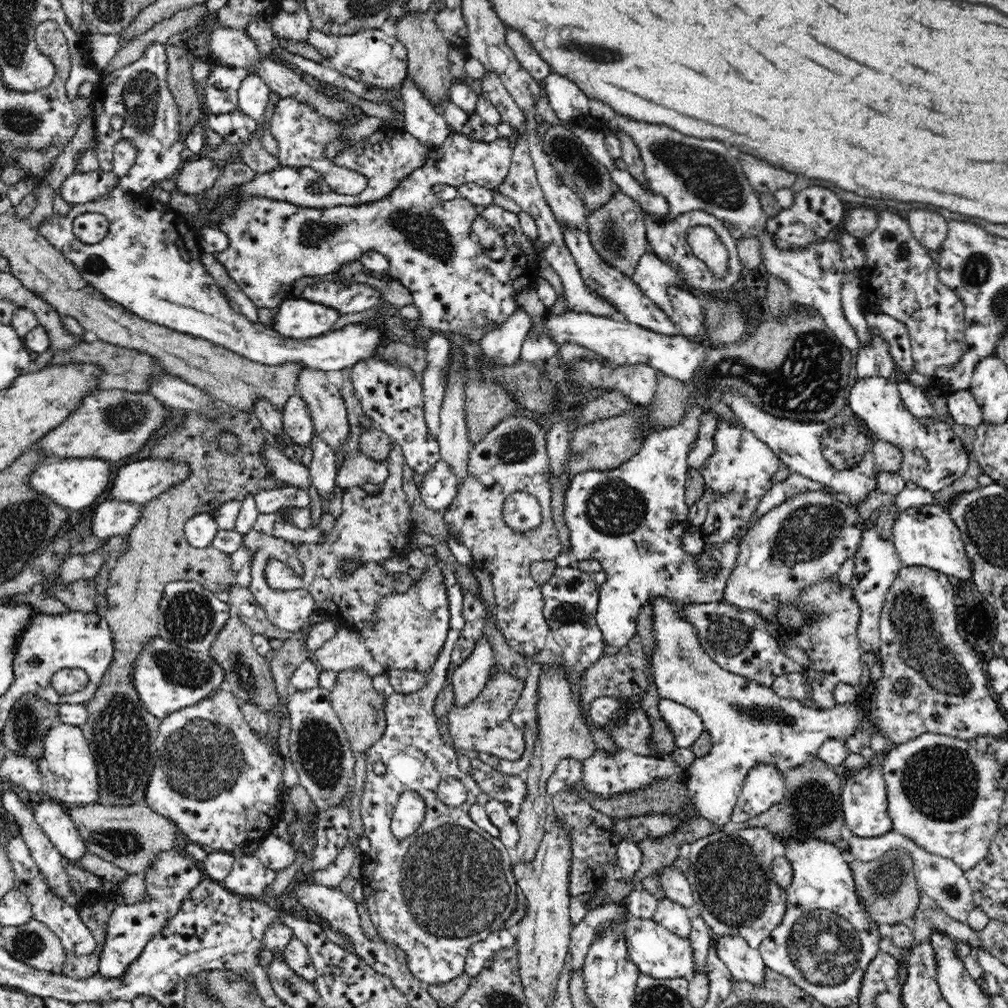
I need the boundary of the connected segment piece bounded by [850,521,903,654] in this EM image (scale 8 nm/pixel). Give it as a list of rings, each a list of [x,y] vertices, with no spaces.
[[[863,521],[861,543],[853,561],[855,567],[850,587],[853,591],[853,597],[861,608],[861,615],[859,616],[857,626],[857,637],[864,651],[876,654],[881,645],[879,622],[883,602],[890,585],[896,580],[896,576],[898,576],[898,572],[900,572],[903,564],[896,554],[893,542],[882,539],[878,531],[874,527],[870,527],[870,521]]]

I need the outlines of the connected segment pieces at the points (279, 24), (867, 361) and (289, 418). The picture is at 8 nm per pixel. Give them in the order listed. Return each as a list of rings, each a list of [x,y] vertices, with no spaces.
[[[303,7],[294,13],[280,9],[276,15],[271,16],[271,29],[278,39],[307,42],[310,28],[311,20]]]
[[[870,328],[870,333],[872,333],[872,342],[861,347],[858,360],[856,360],[858,377],[880,376],[889,379],[897,377],[897,369],[888,343],[873,328]]]
[[[300,395],[290,396],[281,413],[287,441],[302,446],[310,443],[314,434],[313,420]]]

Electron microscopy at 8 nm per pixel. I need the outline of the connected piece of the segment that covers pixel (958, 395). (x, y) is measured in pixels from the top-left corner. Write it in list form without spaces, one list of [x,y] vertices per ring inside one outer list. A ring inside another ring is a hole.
[[[969,389],[947,394],[949,414],[956,424],[978,427],[982,422],[982,411]]]

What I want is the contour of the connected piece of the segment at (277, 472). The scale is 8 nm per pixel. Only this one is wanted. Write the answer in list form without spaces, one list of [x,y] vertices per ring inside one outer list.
[[[272,440],[266,444],[264,460],[269,466],[272,475],[276,478],[279,485],[293,486],[303,488],[308,491],[310,486],[309,469],[302,463],[294,463],[290,458],[286,457]]]

